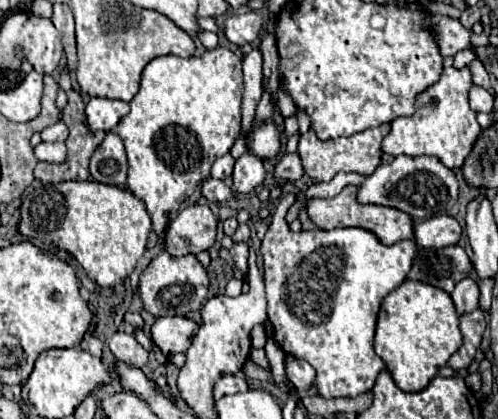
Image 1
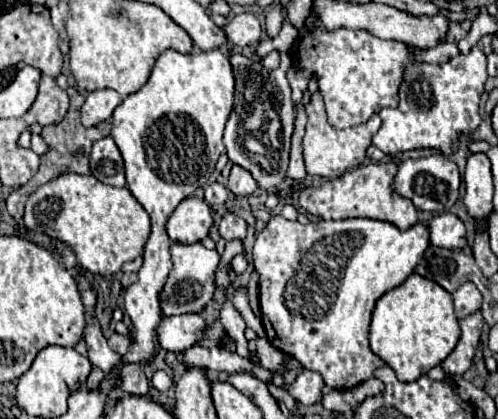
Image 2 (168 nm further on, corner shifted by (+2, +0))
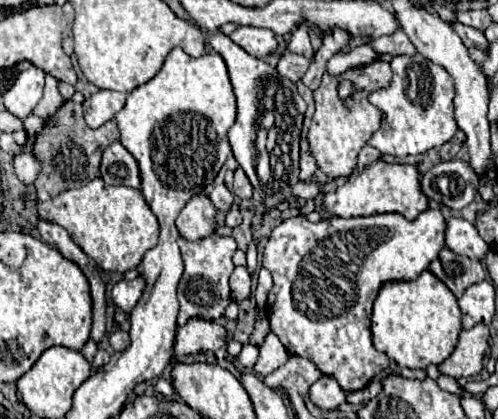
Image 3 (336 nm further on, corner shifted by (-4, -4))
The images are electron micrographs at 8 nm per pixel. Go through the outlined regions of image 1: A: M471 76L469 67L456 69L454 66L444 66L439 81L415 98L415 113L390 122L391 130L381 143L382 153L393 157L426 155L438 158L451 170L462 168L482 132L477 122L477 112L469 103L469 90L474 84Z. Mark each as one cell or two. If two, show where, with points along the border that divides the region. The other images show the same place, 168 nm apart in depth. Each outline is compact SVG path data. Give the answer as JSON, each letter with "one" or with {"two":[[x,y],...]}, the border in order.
{"A":"one"}

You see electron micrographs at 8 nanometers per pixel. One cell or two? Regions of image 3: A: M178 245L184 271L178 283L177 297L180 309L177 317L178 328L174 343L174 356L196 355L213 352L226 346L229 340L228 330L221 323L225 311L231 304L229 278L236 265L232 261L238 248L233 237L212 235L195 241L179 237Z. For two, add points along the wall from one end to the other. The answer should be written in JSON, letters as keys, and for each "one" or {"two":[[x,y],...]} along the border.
{"A":{"two":[[220,321],[193,317],[178,326]]}}

